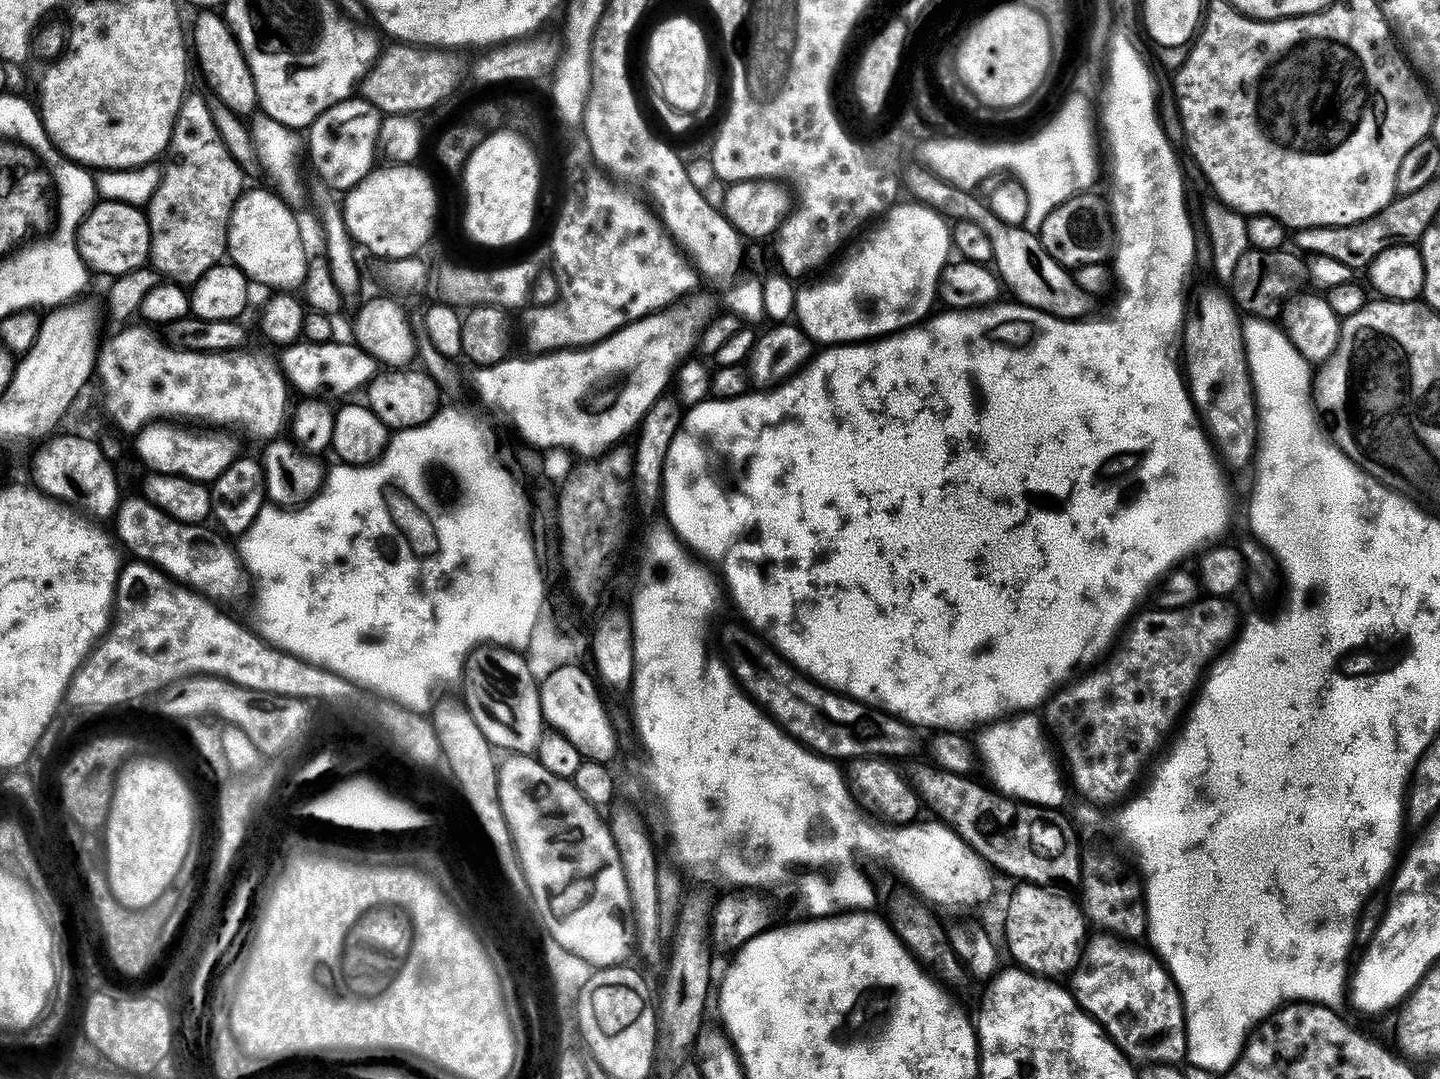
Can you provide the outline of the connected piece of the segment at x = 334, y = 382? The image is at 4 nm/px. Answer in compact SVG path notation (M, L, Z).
M301 342L285 347L283 375L287 383L300 394L312 396L324 394L329 388L336 396L348 396L351 392L363 389L372 383L378 375L377 361L373 360L363 348L352 345L309 344Z

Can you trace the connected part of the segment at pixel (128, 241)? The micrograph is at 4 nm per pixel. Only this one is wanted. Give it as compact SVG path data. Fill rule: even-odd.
M113 200L97 203L80 224L76 235L80 256L93 273L117 278L149 267L152 259L152 235L148 225L148 213L144 208Z

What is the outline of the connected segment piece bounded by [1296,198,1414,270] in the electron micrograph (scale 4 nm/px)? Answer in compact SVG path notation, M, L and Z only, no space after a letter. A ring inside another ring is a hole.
M1399 198L1393 200L1386 210L1382 210L1374 218L1363 220L1360 224L1351 224L1341 228L1306 228L1299 233L1296 244L1302 251L1312 256L1325 256L1353 270L1366 270L1374 262L1378 254L1393 242L1404 242L1409 239L1404 227L1408 219L1414 216L1414 208L1403 208Z

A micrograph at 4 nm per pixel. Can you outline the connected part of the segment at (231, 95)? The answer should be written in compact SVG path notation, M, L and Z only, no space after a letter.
M204 10L197 16L200 17L197 18L196 25L193 28L191 25L190 28L190 44L194 49L195 63L196 60L200 63L200 68L212 87L211 95L216 95L232 112L254 112L258 106L254 78L227 19L216 10Z

